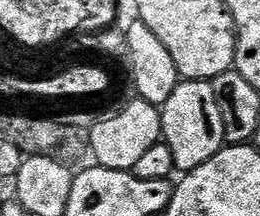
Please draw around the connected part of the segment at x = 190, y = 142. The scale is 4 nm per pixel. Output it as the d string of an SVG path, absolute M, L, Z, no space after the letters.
M180 81L179 86L173 88L173 96L169 96L169 100L165 100L159 115L163 129L161 141L172 152L176 171L186 172L201 168L201 164L213 160L213 156L217 156L217 152L222 150L225 145L225 124L221 124L221 112L217 108L217 100L213 96L213 88L210 82Z

